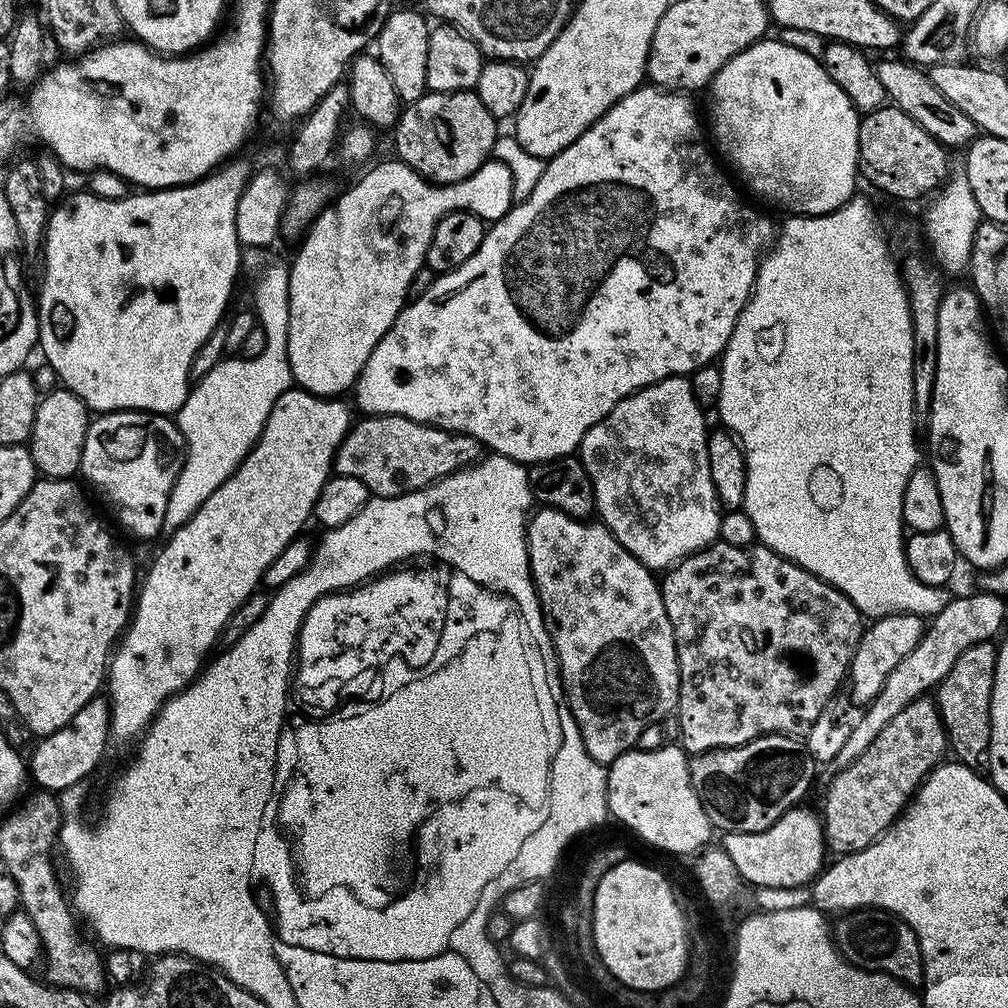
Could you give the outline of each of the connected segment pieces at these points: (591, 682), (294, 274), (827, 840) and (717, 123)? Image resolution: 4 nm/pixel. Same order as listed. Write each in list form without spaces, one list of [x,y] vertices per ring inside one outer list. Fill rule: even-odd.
[[[540,506],[531,513],[530,519],[528,521],[528,526],[526,529],[526,535],[528,538],[528,567],[532,570],[532,582],[536,585],[536,593],[540,595],[540,607],[544,610],[544,622],[548,625],[548,636],[552,640],[552,647],[554,649],[555,659],[560,659],[560,680],[564,683],[564,692],[562,688],[563,699],[567,700],[568,708],[572,711],[572,716],[576,719],[577,726],[580,728],[580,736],[584,740],[585,750],[588,751],[589,755],[593,757],[603,766],[611,765],[612,761],[618,759],[623,752],[629,751],[639,741],[640,735],[644,728],[651,728],[653,726],[659,725],[661,723],[660,719],[663,718],[667,712],[675,713],[677,711],[679,702],[680,702],[680,667],[678,666],[678,654],[676,653],[676,635],[672,629],[672,623],[668,617],[668,611],[664,605],[664,594],[661,588],[661,585],[658,583],[658,580],[655,580],[653,569],[650,569],[637,558],[633,552],[629,552],[603,524],[599,522],[593,522],[590,524],[587,519],[576,519],[572,516],[568,516],[566,513],[560,512],[558,509],[552,507]]]
[[[489,158],[483,168],[457,184],[434,184],[400,159],[391,159],[381,164],[373,163],[373,168],[353,188],[346,189],[341,196],[339,193],[308,229],[296,257],[290,260],[288,361],[293,381],[312,396],[340,398],[347,388],[349,391],[355,385],[366,366],[366,358],[370,358],[374,346],[378,346],[386,330],[390,330],[404,309],[410,282],[414,274],[425,267],[426,250],[441,218],[451,212],[472,212],[482,221],[495,222],[512,209],[516,200],[510,168],[495,158]],[[488,172],[501,172],[504,188],[500,188],[499,182],[488,176]],[[496,199],[508,200],[502,201],[500,208],[495,208],[492,203]]]
[[[921,698],[910,702],[906,710],[901,710],[882,726],[882,734],[870,742],[866,751],[854,762],[843,765],[840,773],[828,784],[828,793],[824,796],[824,843],[827,851],[840,856],[849,856],[852,852],[861,852],[866,846],[879,840],[896,823],[906,805],[915,797],[919,787],[928,778],[929,772],[945,759],[948,737],[944,735],[944,723],[935,699]]]
[[[763,38],[742,50],[738,55],[730,58],[720,71],[712,78],[710,93],[712,92],[712,132],[716,135],[716,144],[720,147],[719,155],[729,160],[736,167],[738,175],[744,179],[744,184],[752,192],[757,192],[764,200],[785,208],[785,213],[798,216],[821,216],[838,210],[852,199],[857,191],[858,165],[858,130],[860,129],[860,116],[856,107],[842,94],[838,82],[826,74],[823,63],[817,57],[810,54],[802,54],[802,50],[794,50],[794,46],[786,46],[779,38]]]

